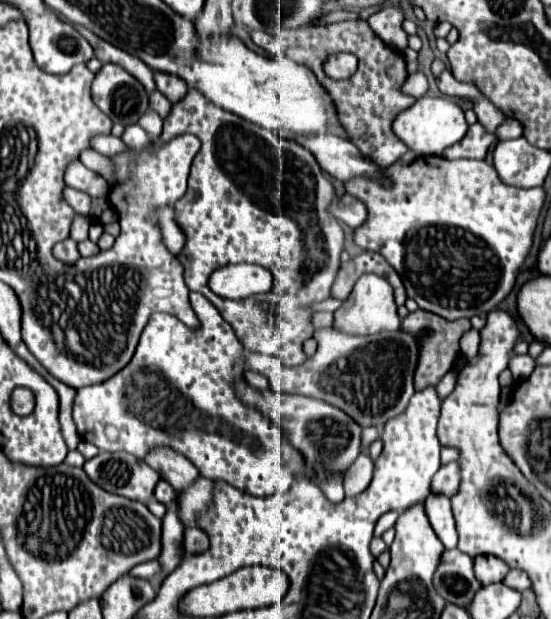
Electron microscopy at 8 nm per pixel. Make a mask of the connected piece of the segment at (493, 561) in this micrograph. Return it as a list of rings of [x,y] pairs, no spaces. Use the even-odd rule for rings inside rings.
[[[477,555],[475,557],[475,575],[479,577],[479,581],[483,581],[483,585],[501,583],[505,579],[507,571],[509,571],[509,567],[505,565],[505,561],[495,555]]]

